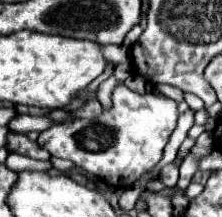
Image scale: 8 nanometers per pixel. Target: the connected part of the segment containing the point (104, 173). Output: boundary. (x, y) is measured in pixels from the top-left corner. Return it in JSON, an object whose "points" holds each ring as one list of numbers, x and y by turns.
{"points":[[117,85,111,97,111,107,95,119,75,119,55,125,43,131,37,139,53,157,69,159,75,165,87,169,103,183,127,189,141,175,153,171,161,161,163,149,177,125,177,103,173,99,161,97,157,93,135,93,125,85]]}

